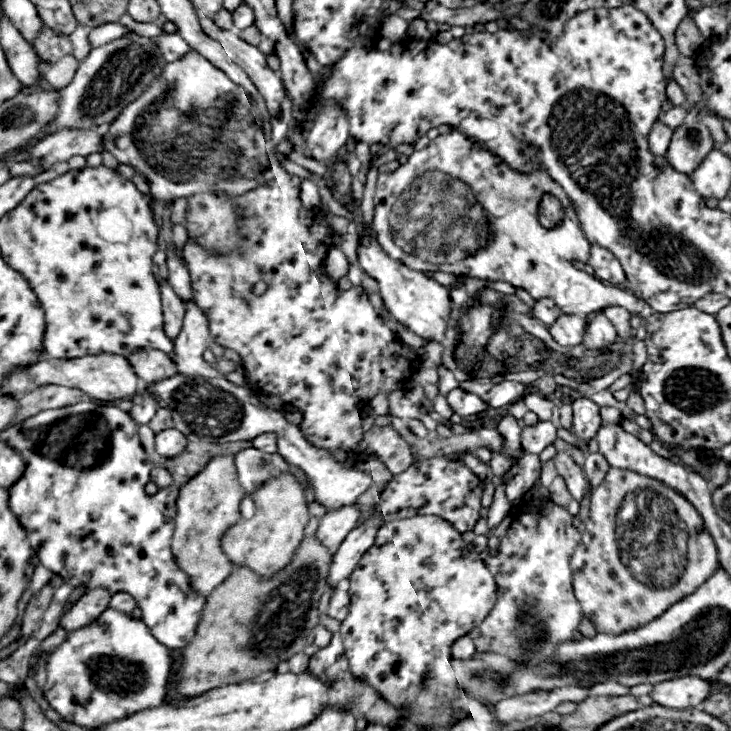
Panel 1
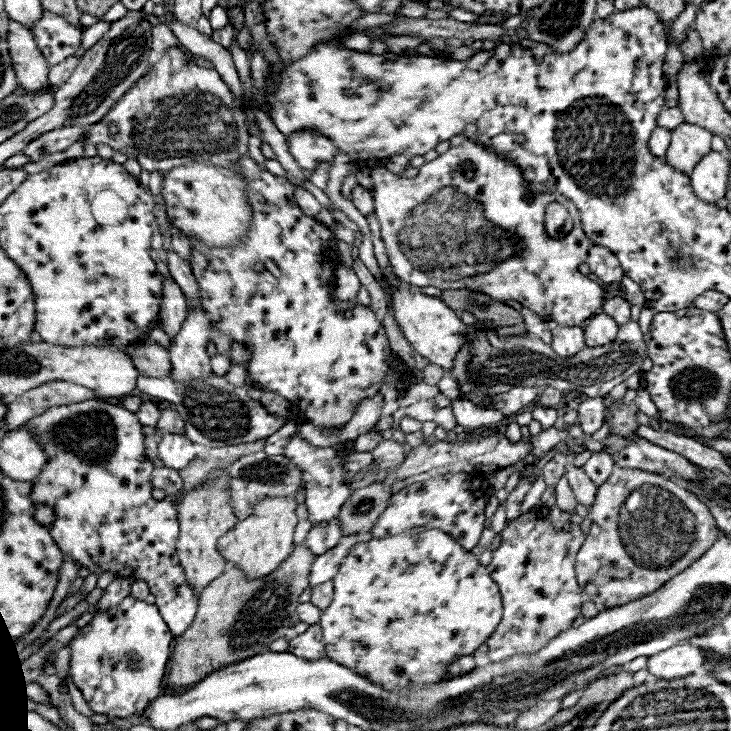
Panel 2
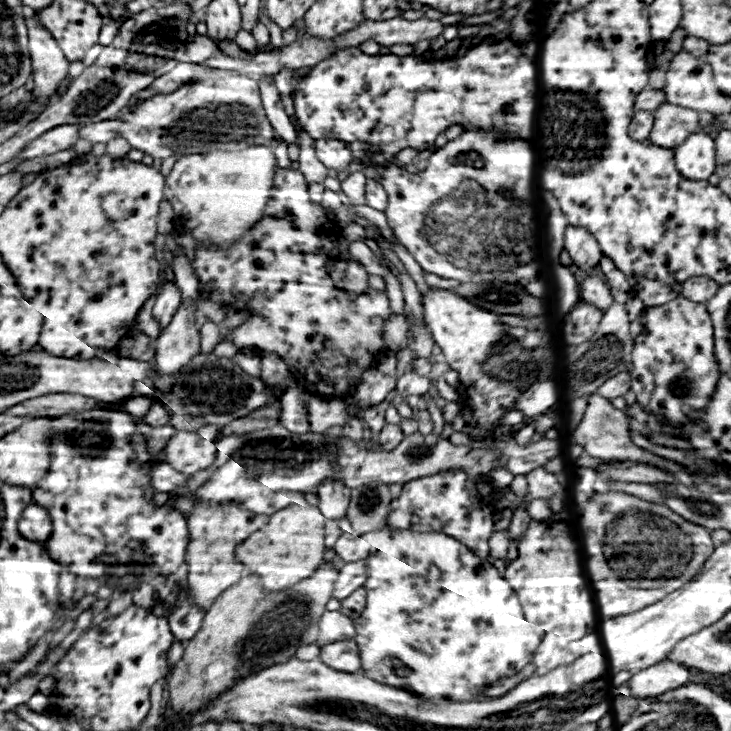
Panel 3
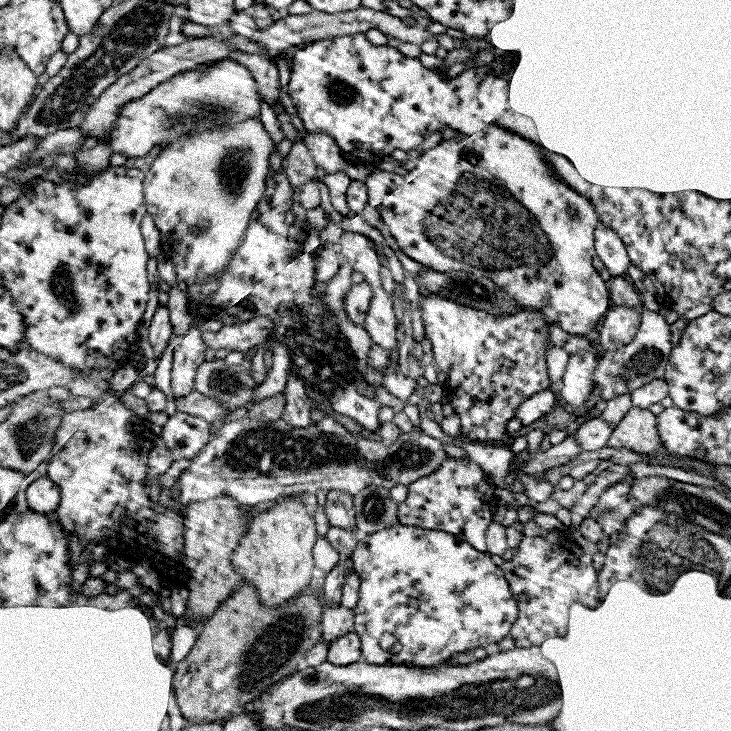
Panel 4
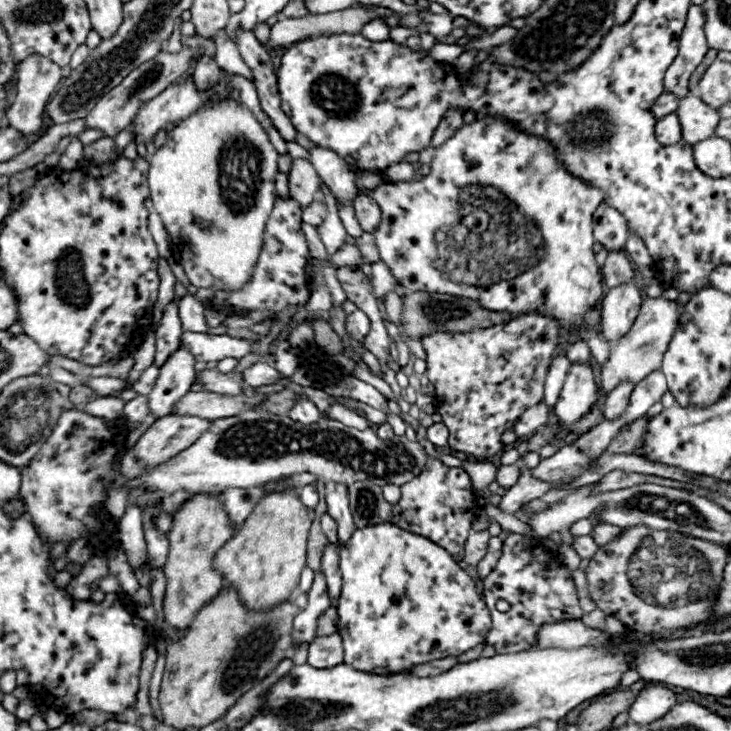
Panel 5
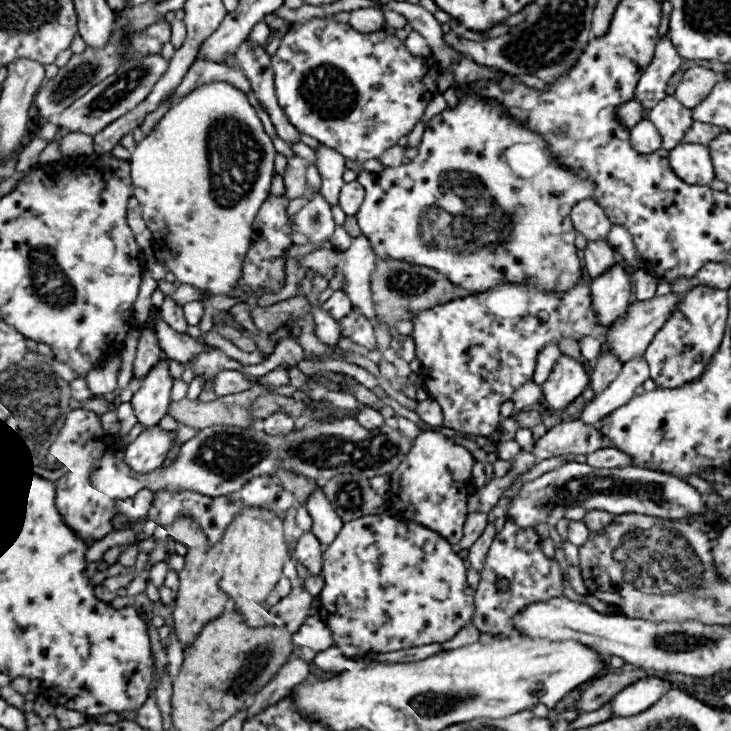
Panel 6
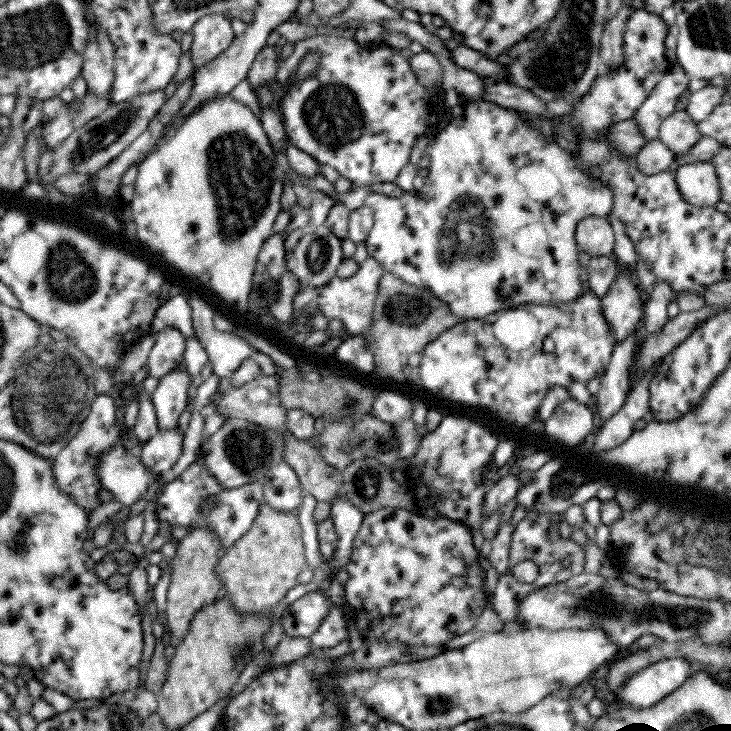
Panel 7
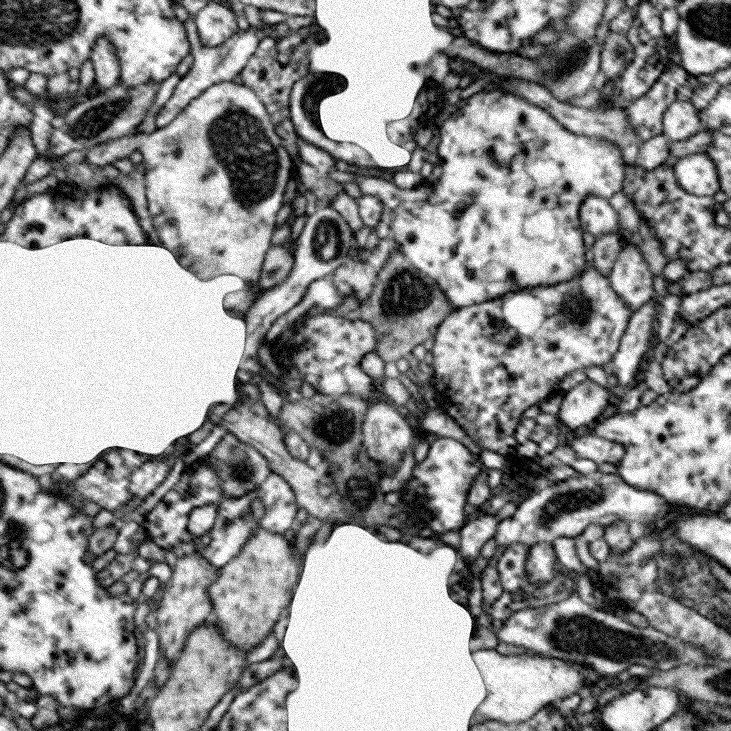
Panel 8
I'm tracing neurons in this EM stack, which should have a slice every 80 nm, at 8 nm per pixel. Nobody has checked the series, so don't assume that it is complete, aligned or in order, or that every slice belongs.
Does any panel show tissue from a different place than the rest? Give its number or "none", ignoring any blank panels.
none

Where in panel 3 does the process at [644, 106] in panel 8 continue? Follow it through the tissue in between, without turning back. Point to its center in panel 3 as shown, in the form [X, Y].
[664, 11]

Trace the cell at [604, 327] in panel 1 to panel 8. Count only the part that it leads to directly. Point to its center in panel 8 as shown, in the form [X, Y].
[631, 279]

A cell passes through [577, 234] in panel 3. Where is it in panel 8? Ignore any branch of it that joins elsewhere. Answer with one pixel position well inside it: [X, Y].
[597, 217]

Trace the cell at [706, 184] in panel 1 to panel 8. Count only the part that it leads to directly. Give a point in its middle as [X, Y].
[695, 174]

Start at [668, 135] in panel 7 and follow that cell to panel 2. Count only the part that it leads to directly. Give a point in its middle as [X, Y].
[686, 145]

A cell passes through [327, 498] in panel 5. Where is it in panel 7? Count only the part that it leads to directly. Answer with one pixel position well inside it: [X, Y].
[347, 518]

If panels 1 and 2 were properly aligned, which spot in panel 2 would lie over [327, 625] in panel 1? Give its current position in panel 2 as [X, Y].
[309, 617]

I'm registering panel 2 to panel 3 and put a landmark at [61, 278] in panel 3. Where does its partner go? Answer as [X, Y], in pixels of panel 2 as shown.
[63, 273]

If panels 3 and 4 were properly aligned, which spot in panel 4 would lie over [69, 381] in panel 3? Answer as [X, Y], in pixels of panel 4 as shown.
[60, 379]

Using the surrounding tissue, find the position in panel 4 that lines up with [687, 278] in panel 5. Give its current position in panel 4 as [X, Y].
[689, 301]

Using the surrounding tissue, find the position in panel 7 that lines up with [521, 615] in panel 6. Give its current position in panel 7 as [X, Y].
[543, 601]

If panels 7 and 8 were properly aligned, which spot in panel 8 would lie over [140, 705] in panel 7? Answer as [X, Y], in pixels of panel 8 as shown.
[137, 712]

